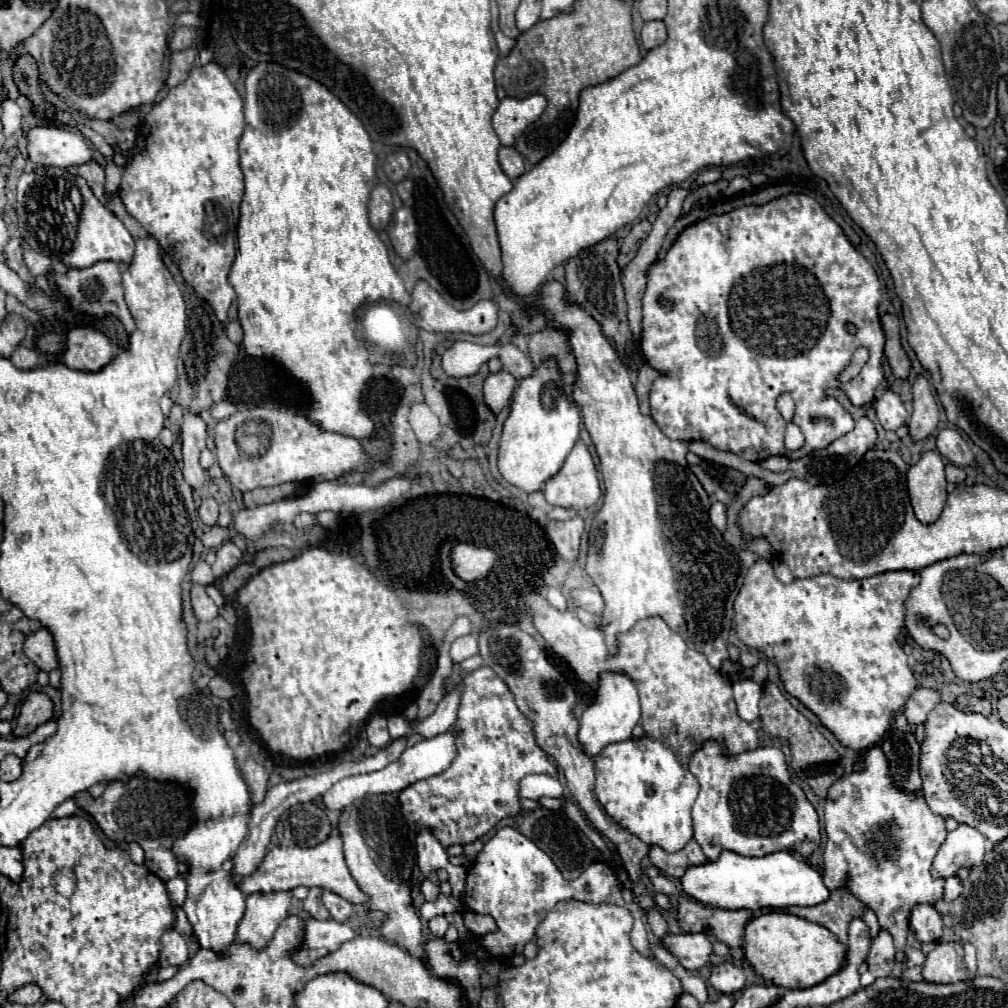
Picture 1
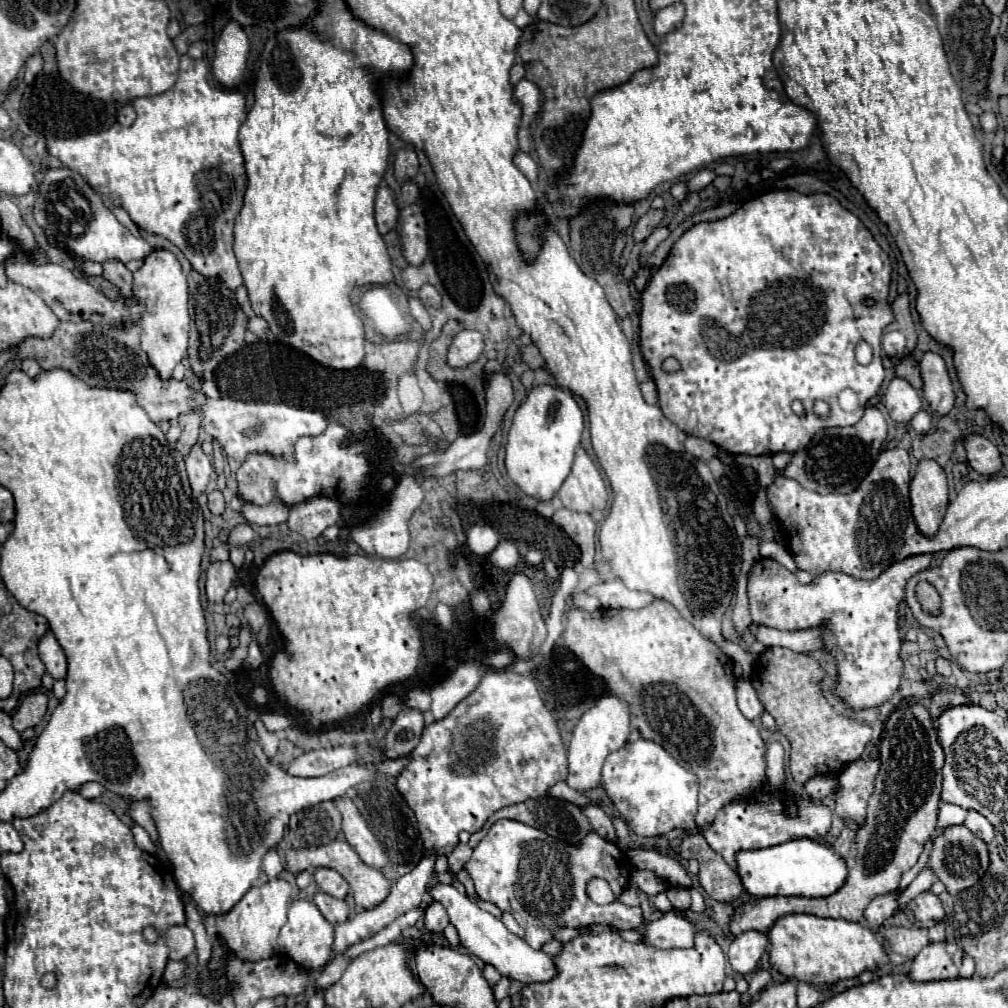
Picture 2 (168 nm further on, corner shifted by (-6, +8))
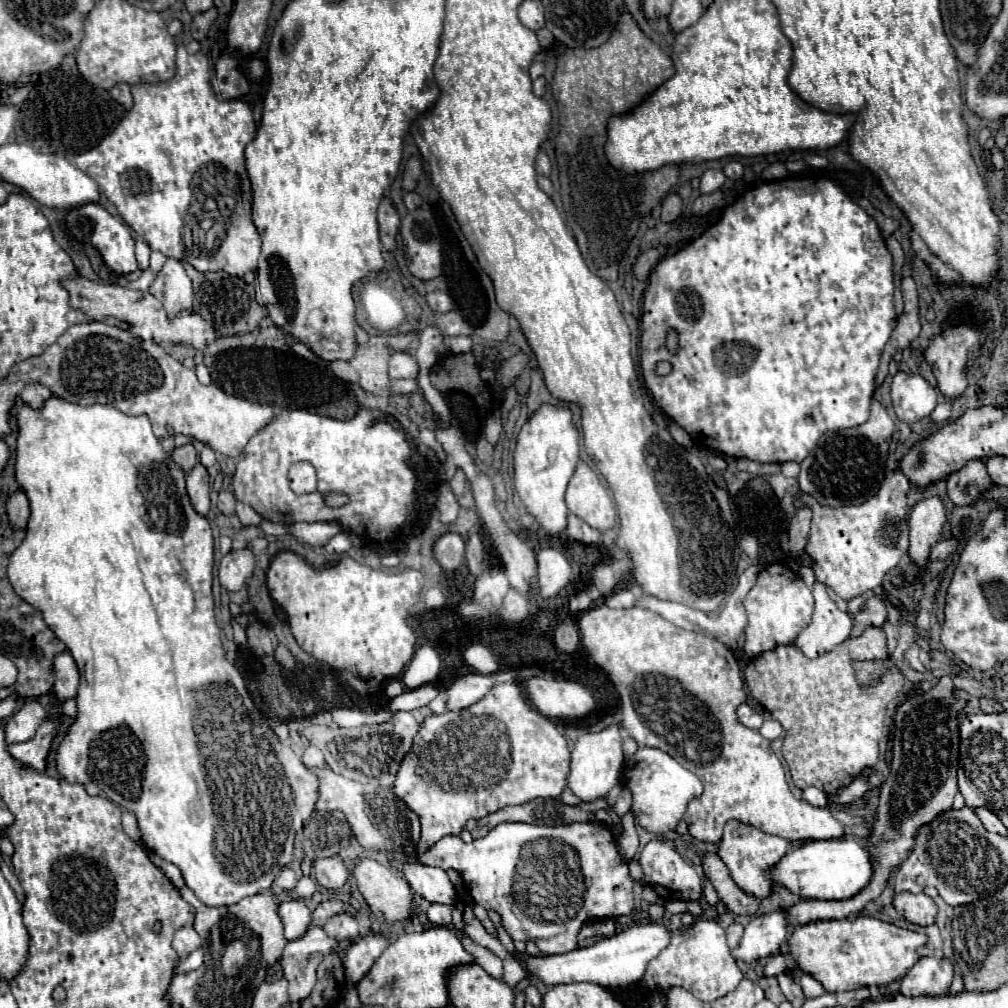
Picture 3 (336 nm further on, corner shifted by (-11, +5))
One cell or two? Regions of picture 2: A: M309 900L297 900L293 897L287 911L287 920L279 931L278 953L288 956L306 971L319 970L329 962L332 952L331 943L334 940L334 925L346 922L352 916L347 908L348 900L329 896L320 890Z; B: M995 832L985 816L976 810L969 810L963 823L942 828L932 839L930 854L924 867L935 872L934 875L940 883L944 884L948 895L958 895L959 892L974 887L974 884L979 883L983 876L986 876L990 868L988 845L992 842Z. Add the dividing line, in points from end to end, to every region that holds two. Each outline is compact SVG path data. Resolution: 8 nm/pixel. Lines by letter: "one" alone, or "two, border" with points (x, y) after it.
A: two, border (312, 899), (318, 911), (334, 924)
B: two, border (962, 824), (969, 827), (988, 844)

